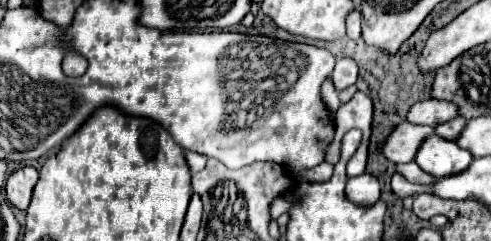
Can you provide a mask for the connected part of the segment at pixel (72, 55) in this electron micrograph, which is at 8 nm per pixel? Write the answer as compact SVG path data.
M68 52L64 58L64 74L66 76L82 76L86 72L86 66L88 66L86 58L82 58L76 52Z

